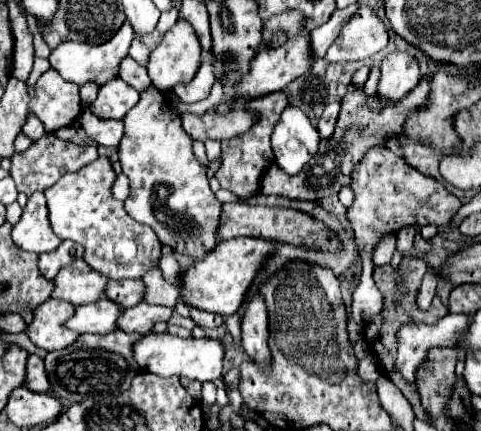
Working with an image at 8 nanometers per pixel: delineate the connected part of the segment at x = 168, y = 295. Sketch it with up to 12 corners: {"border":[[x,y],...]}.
{"border":[[162,270],[144,276],[144,301],[175,308],[179,291]]}

